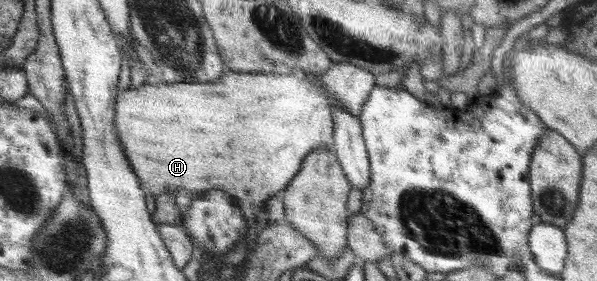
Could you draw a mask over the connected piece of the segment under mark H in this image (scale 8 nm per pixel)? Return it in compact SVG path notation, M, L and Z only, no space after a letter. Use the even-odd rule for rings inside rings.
M334 63L326 73L320 75L313 74L311 79L301 79L294 75L282 75L278 73L246 73L246 72L227 72L220 79L210 82L202 83L145 83L138 88L129 87L116 97L116 116L113 121L116 122L117 134L121 140L122 149L124 149L125 156L132 165L134 173L140 178L142 182L142 189L147 193L152 193L154 196L171 194L176 196L178 190L184 189L193 196L203 194L211 189L224 190L227 194L235 197L238 205L241 207L246 219L246 241L247 249L256 244L256 238L260 233L260 228L257 228L256 216L260 213L262 206L266 201L278 193L282 193L290 183L294 176L298 175L304 159L313 152L319 145L332 148L334 143L332 138L333 133L333 109L340 106L348 110L352 115L359 119L361 109L365 105L366 99L370 95L372 89L376 86L375 74L364 71L356 67L352 63Z

